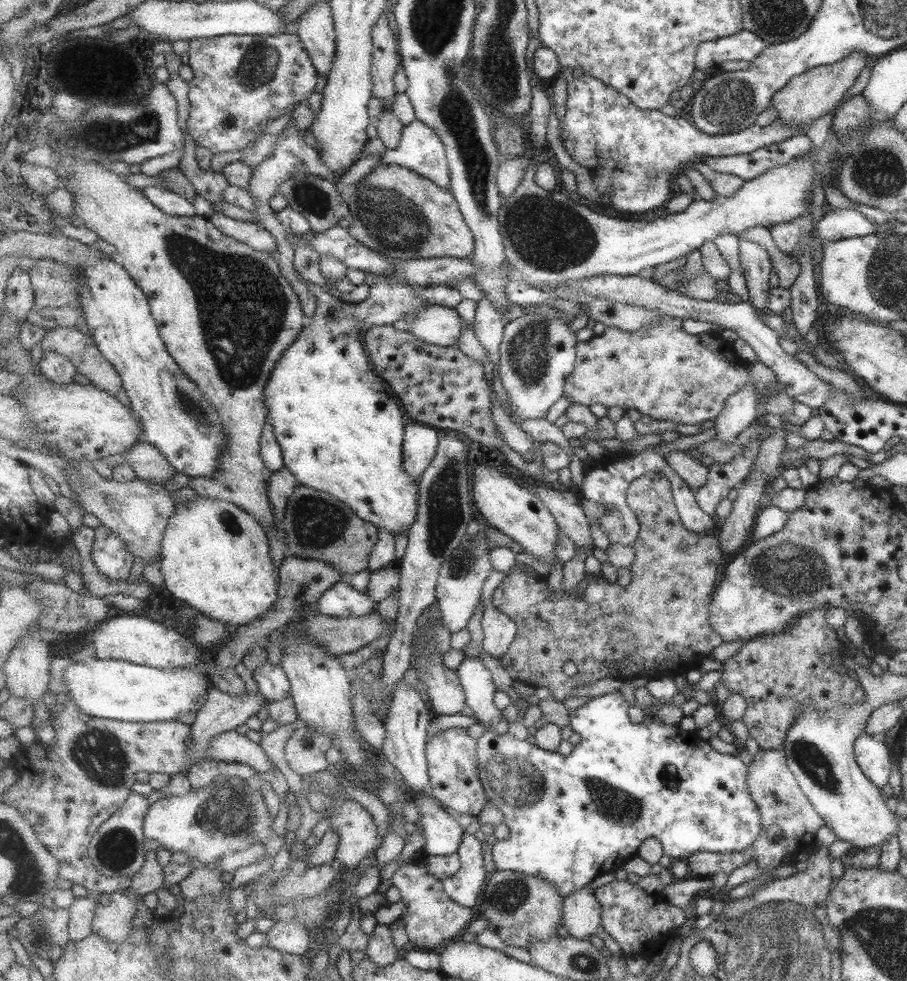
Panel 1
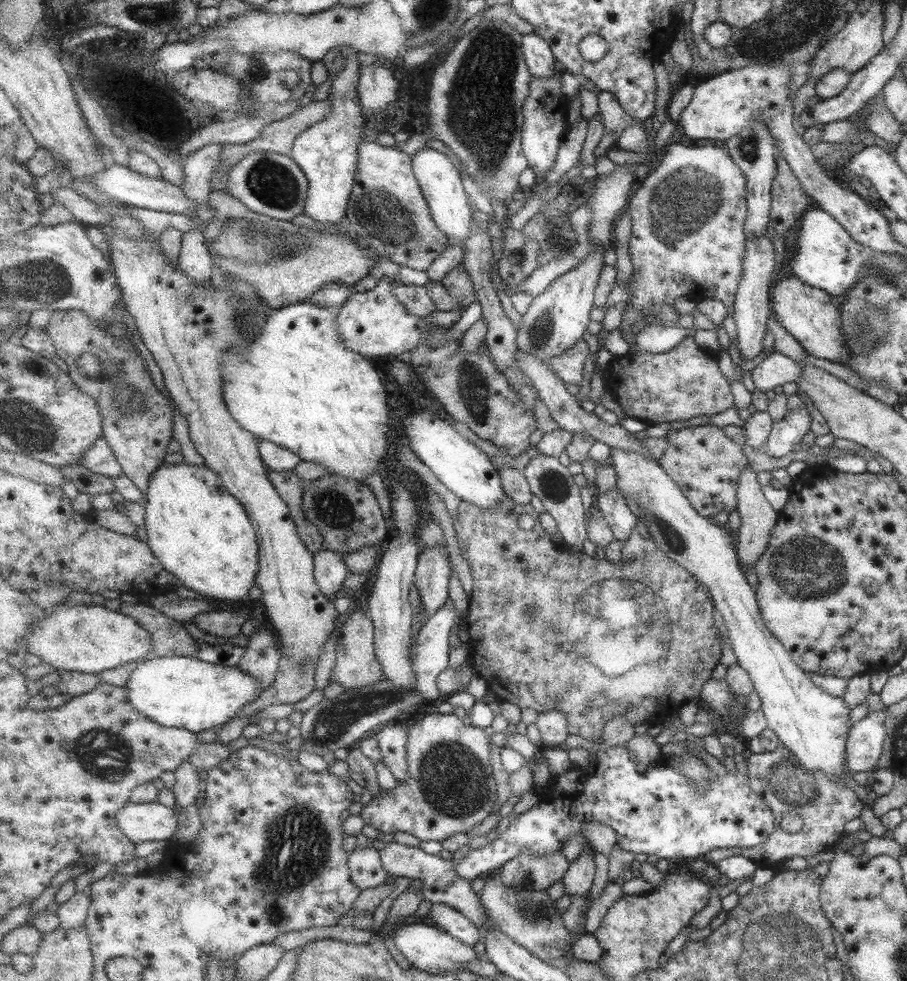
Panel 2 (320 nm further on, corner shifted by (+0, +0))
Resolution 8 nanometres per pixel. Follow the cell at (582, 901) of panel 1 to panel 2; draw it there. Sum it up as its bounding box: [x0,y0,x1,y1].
[563,848,597,897]

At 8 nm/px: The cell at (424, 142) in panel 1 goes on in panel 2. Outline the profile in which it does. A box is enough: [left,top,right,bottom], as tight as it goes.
[413,147,473,242]

